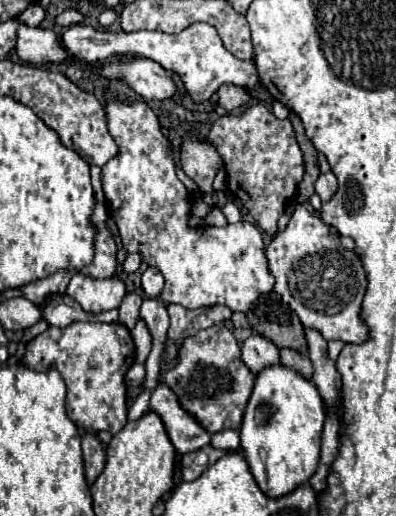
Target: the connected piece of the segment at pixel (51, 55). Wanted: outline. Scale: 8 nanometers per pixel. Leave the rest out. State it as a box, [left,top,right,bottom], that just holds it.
[16,26,68,64]

